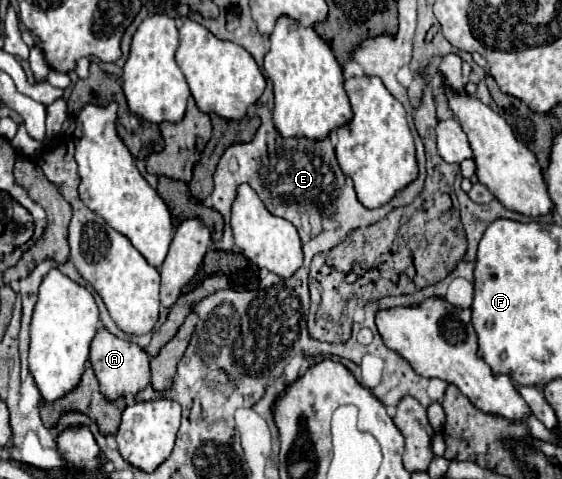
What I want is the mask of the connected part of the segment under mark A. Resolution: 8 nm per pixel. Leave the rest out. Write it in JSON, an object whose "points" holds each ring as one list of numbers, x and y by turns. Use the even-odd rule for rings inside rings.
{"points":[[100,327,96,331,96,337,92,339,90,361,92,361,94,373,100,381,100,391,108,399,136,395,140,389,144,389,150,383,150,355,142,347,138,347,136,343,130,343,126,339,118,339,106,327]]}

